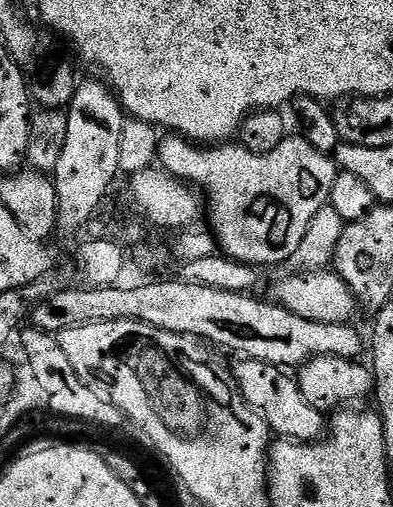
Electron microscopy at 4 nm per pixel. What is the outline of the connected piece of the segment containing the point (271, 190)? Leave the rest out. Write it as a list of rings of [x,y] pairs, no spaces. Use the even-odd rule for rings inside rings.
[[[163,136],[159,140],[157,162],[168,174],[180,178],[182,182],[191,183],[205,195],[209,218],[211,214],[210,229],[218,249],[226,257],[256,268],[289,262],[300,247],[301,240],[305,239],[307,225],[323,206],[330,203],[333,180],[337,173],[336,163],[302,136],[288,136],[268,154],[254,154],[249,152],[249,148],[238,144],[210,146],[196,144],[178,136]]]

